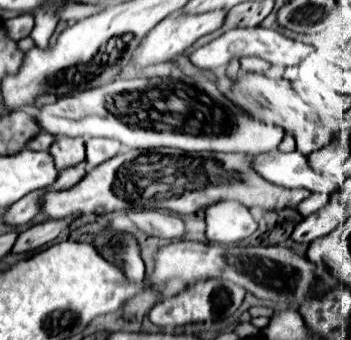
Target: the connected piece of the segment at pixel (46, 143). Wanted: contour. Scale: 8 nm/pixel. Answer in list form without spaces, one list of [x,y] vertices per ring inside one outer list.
[[[38,133],[36,137],[32,137],[32,141],[28,143],[28,149],[34,149],[34,151],[48,151],[48,147],[52,145],[54,137],[48,135],[48,133]]]

